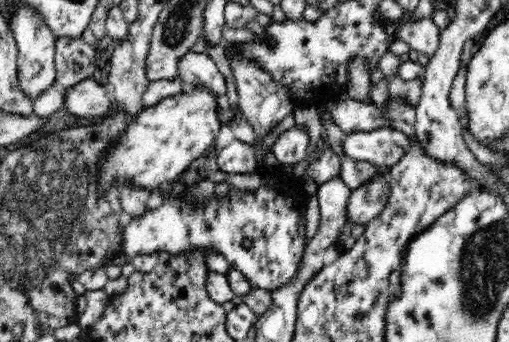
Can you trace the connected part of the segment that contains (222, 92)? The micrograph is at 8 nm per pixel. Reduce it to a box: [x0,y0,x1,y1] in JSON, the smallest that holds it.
[178,52,227,104]

